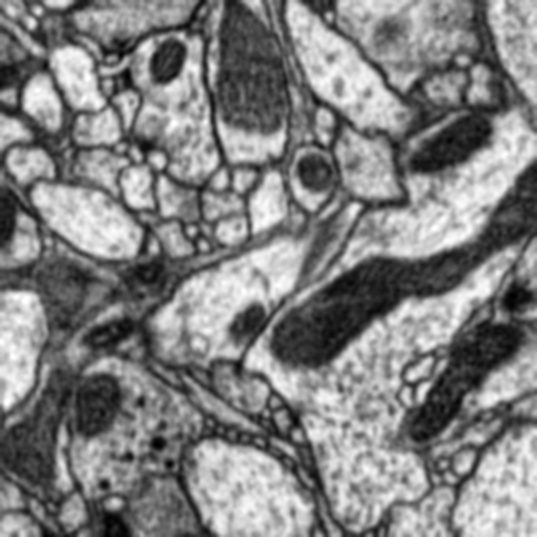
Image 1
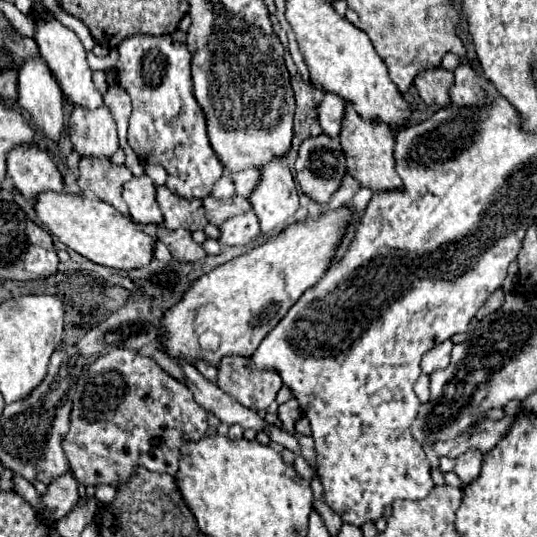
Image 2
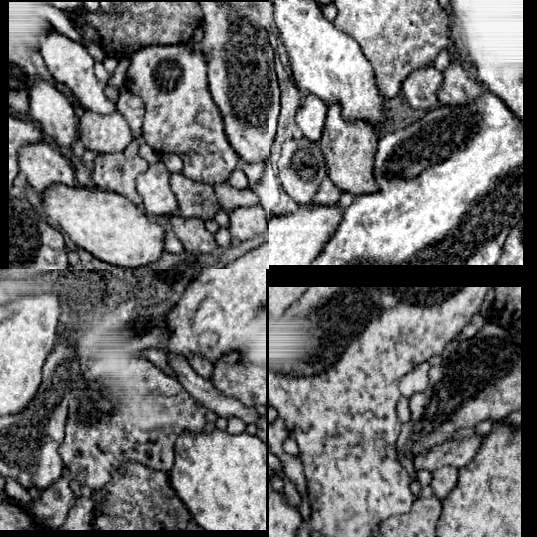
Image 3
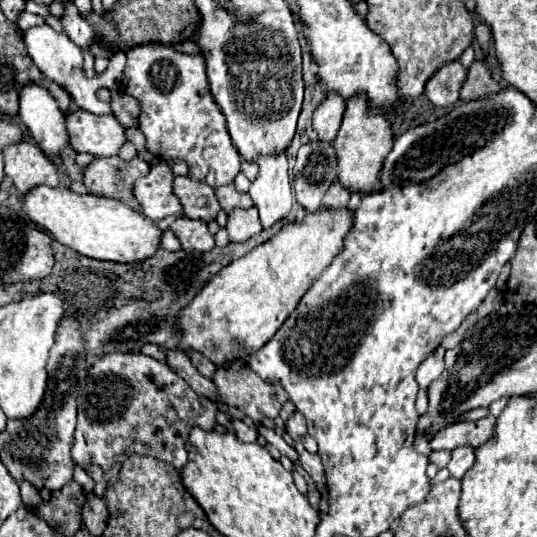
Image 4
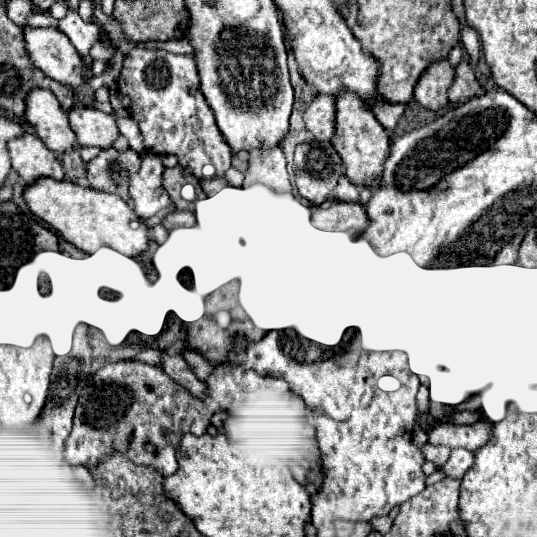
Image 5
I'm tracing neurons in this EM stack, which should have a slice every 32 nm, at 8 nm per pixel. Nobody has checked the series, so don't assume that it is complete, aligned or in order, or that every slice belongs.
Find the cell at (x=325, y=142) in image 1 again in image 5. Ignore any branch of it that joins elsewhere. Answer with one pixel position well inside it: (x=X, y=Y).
(x=320, y=117)

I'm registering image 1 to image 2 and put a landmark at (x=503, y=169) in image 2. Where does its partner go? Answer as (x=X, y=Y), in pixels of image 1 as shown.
(x=517, y=171)

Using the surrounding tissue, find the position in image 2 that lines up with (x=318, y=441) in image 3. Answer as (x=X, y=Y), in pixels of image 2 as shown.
(x=331, y=419)

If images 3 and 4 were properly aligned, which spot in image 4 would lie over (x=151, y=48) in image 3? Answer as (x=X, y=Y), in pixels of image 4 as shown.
(x=146, y=48)

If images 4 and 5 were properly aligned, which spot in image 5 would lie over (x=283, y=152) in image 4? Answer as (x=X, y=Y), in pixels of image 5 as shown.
(x=279, y=150)

